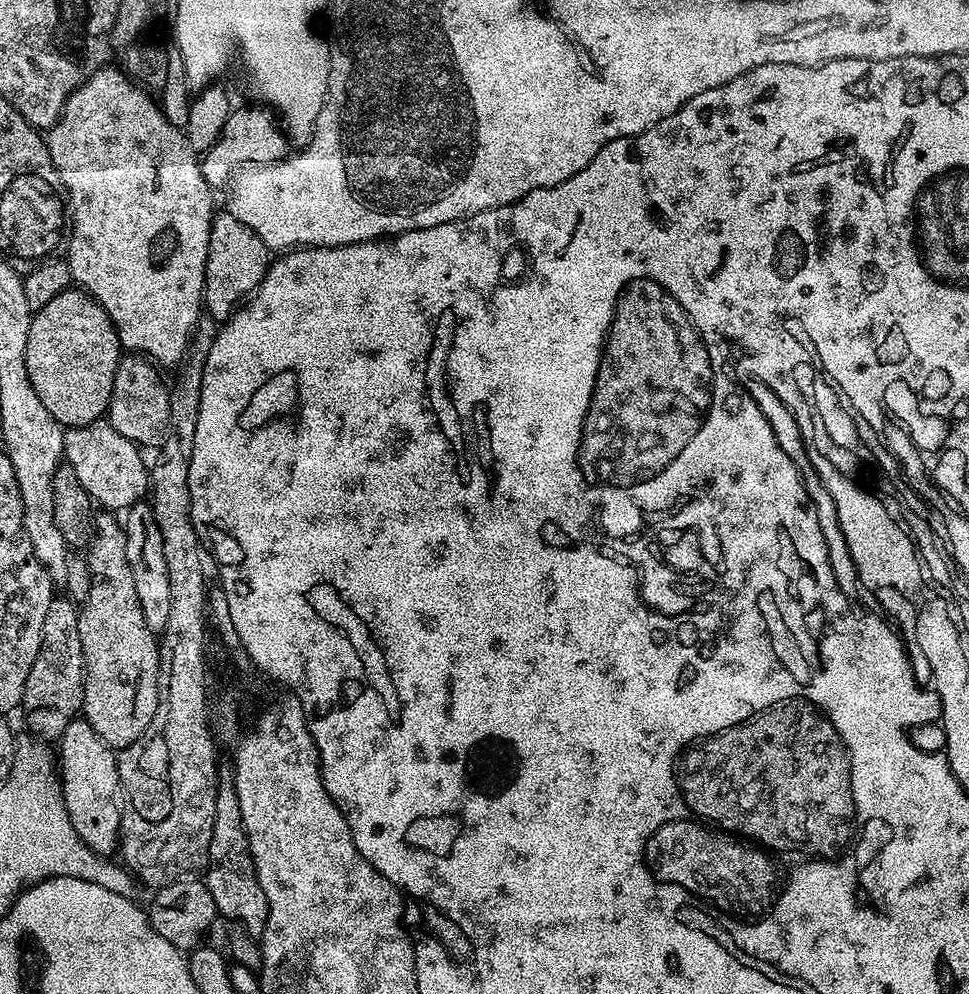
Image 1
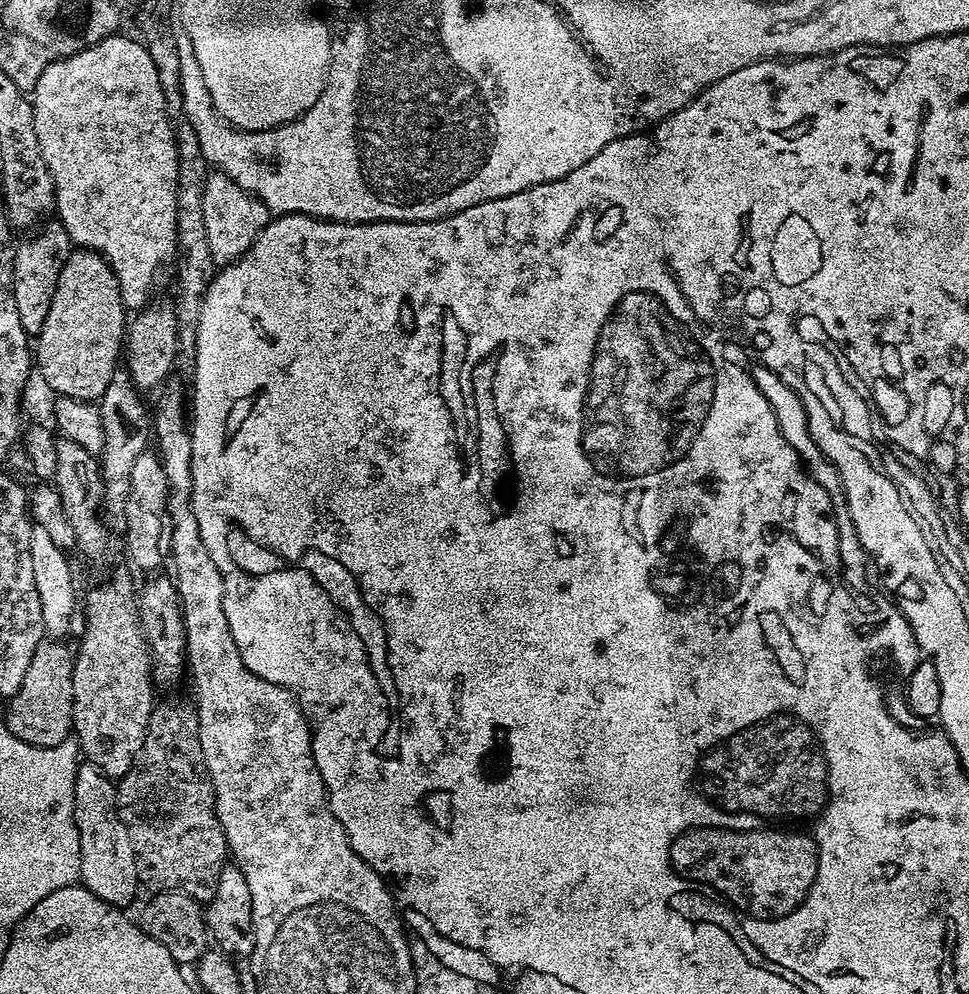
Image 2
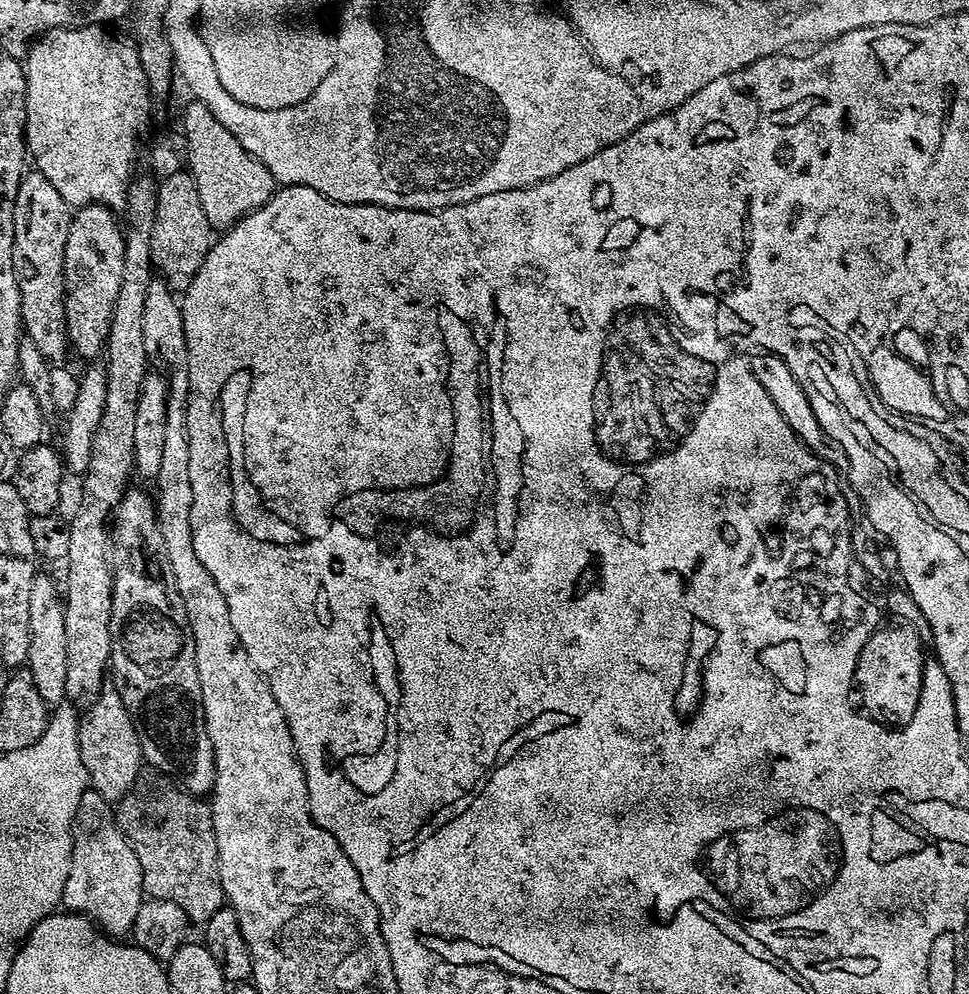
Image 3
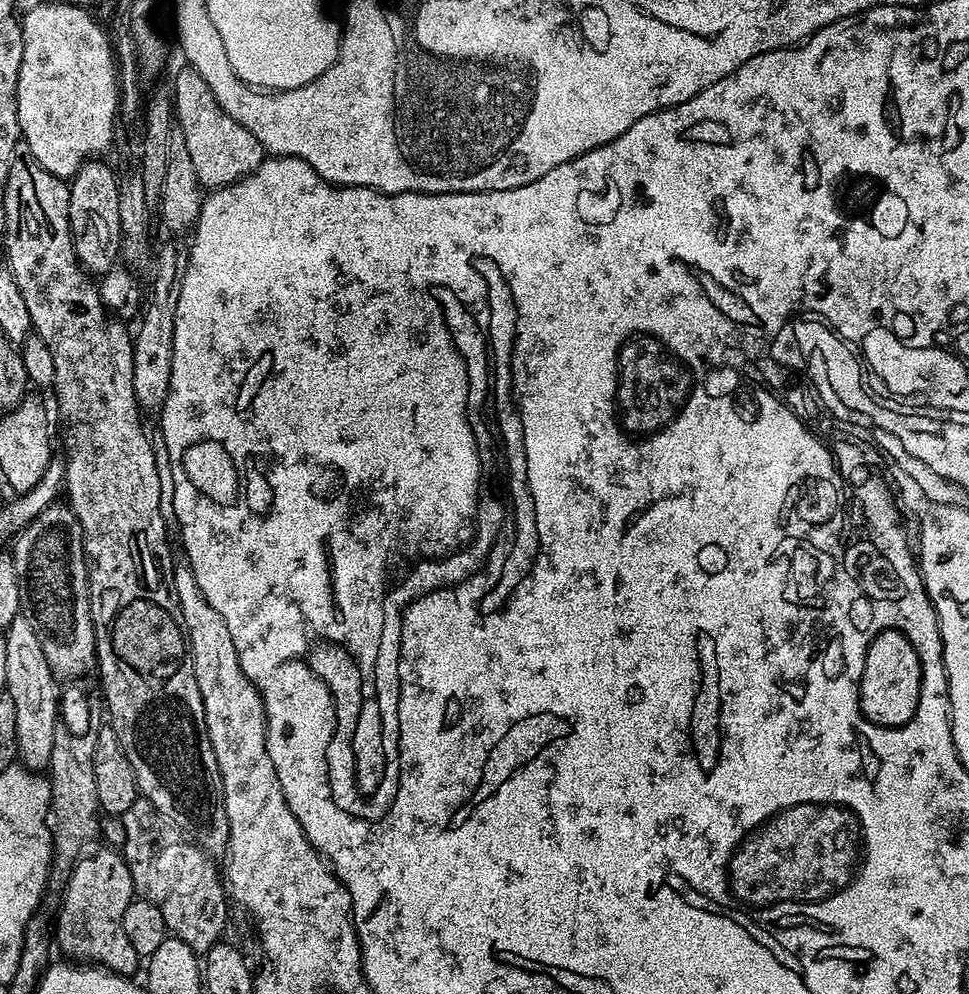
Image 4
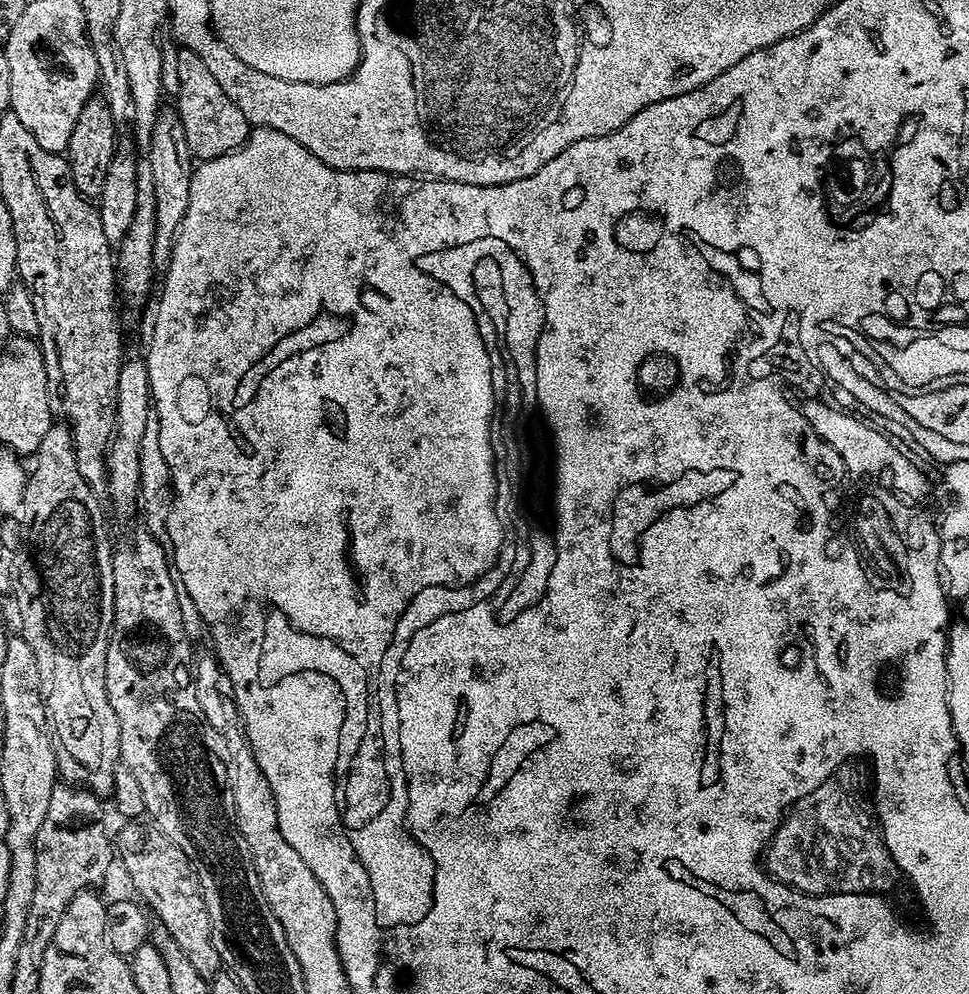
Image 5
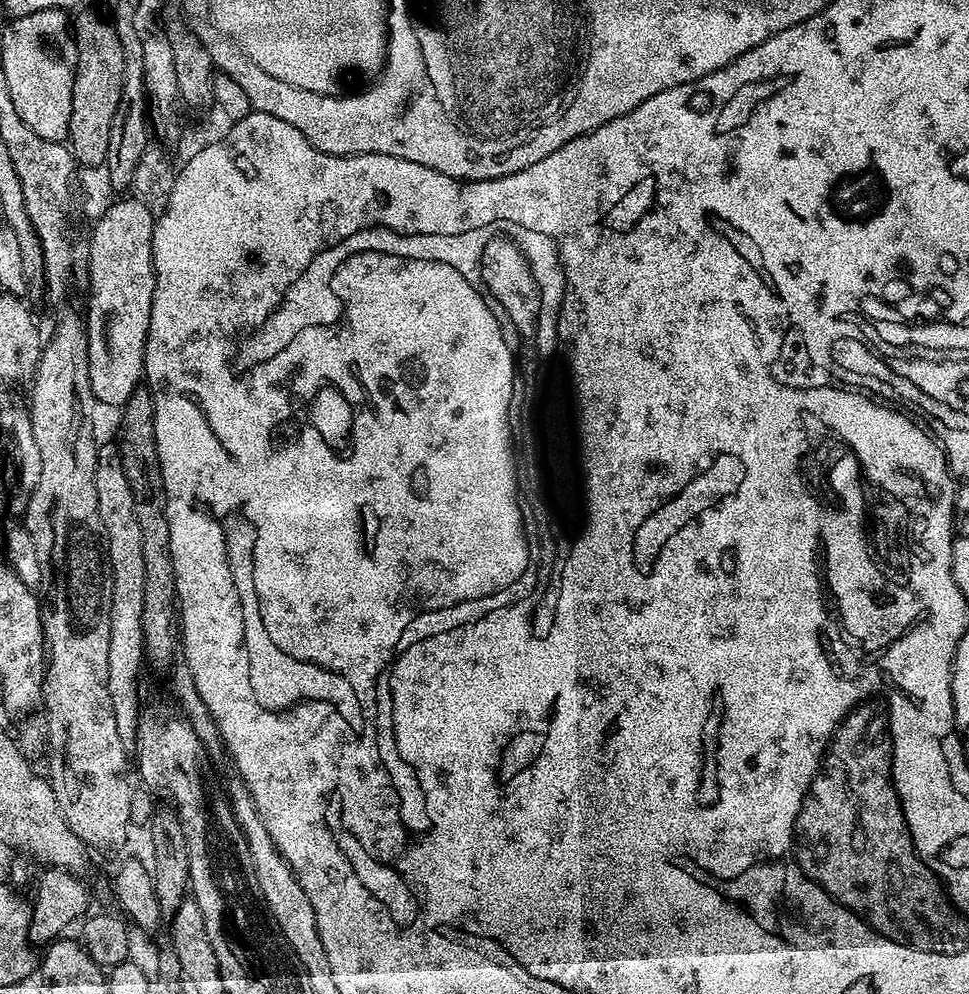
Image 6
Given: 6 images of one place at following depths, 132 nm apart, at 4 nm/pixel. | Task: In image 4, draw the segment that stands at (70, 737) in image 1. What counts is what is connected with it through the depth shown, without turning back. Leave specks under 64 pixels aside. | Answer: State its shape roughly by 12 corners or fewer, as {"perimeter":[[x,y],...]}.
{"perimeter":[[85,851],[63,885],[54,944],[76,962],[135,977],[122,930],[128,863]]}

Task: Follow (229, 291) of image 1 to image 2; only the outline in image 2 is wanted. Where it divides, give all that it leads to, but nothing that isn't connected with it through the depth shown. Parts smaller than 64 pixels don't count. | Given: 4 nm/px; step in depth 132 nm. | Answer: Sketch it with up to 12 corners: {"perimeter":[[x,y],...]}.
{"perimeter":[[225,172],[204,184],[212,259],[250,250],[270,213]]}

